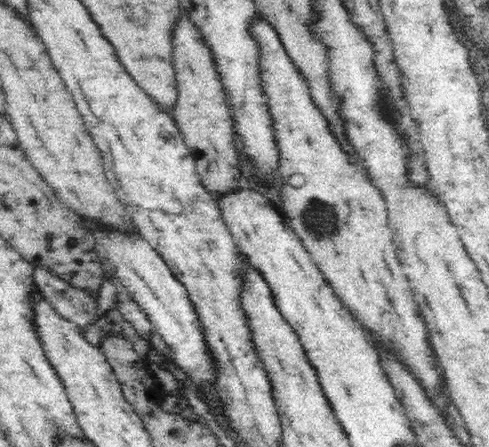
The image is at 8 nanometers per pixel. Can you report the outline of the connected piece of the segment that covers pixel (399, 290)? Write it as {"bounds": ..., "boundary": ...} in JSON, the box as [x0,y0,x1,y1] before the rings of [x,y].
{"bounds":[248,16,444,409],"boundary":[[[256,16],[248,26],[248,34],[252,36],[252,42],[256,42],[257,86],[264,95],[268,118],[272,119],[283,215],[300,240],[304,240],[304,246],[316,264],[320,264],[320,270],[328,276],[327,281],[353,316],[360,320],[364,328],[380,334],[387,348],[401,354],[415,376],[431,392],[431,398],[444,409],[442,397],[436,393],[440,370],[434,369],[436,358],[431,345],[428,345],[429,335],[422,313],[414,302],[411,284],[408,284],[394,252],[384,198],[366,180],[366,176],[358,172],[360,168],[358,164],[352,164],[352,156],[342,150],[323,109],[310,96],[310,86],[302,68],[286,52],[274,26],[262,16]]]}

